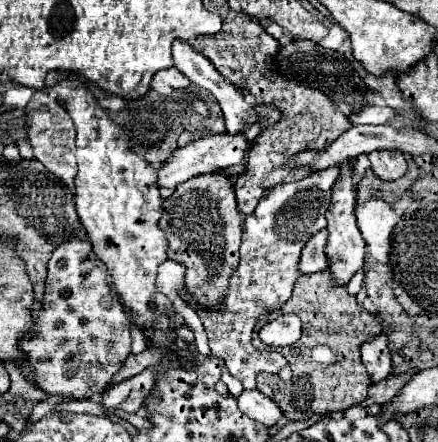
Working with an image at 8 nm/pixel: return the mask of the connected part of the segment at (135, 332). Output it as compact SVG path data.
M129 315L129 321L131 321L131 355L137 355L137 353L141 353L141 351L145 351L147 347L143 347L143 335L139 333L139 327L137 327L137 323L133 323L133 319L131 319L131 315Z

